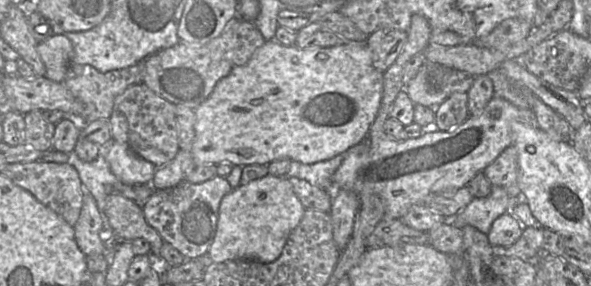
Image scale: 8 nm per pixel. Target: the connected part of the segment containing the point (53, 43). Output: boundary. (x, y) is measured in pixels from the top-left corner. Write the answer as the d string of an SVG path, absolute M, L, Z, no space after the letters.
M55 34L38 42L37 52L45 65L45 76L55 82L62 82L72 61L72 42L65 35Z

